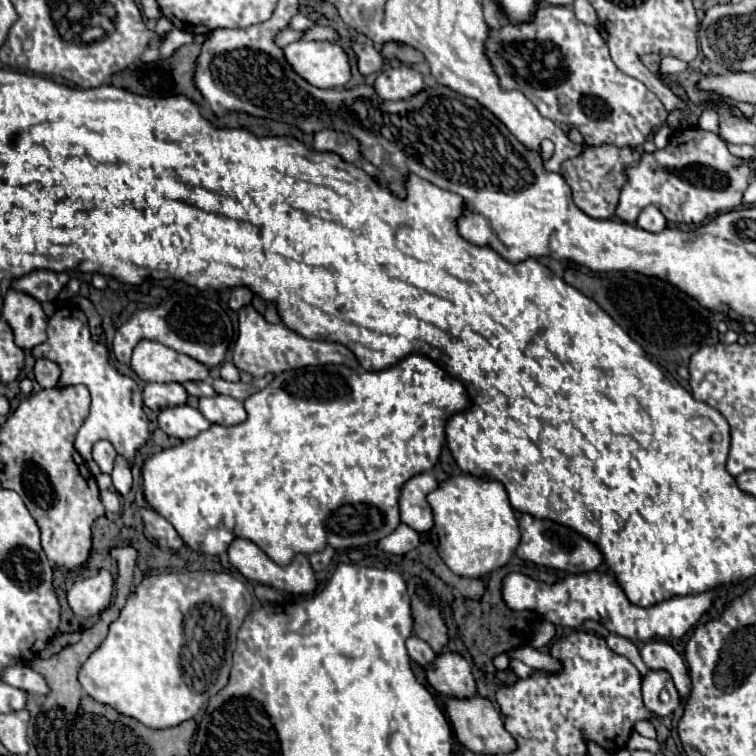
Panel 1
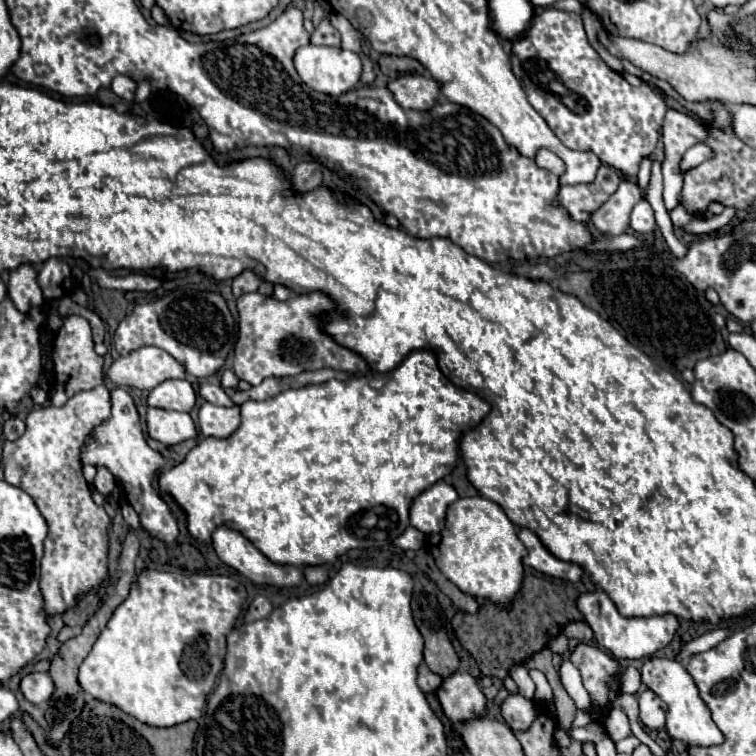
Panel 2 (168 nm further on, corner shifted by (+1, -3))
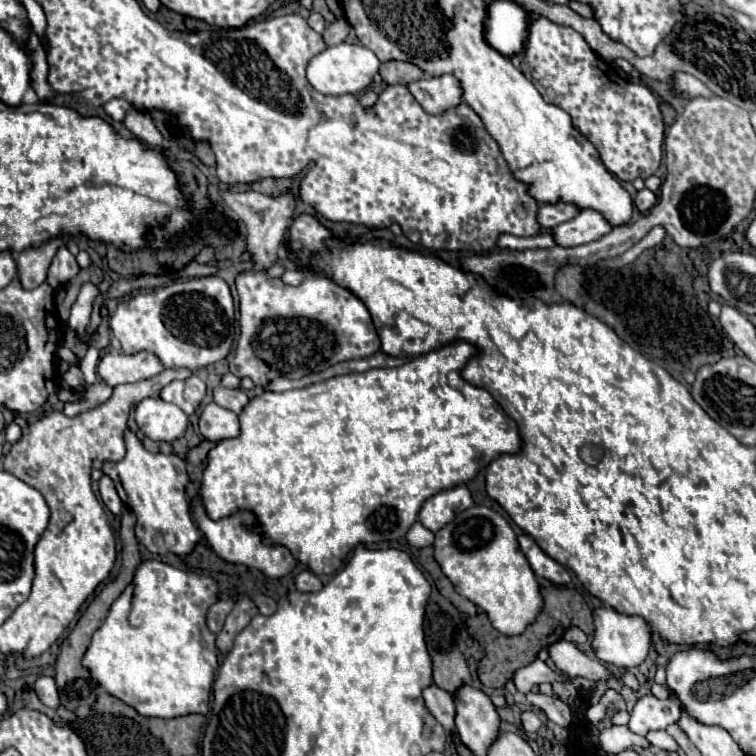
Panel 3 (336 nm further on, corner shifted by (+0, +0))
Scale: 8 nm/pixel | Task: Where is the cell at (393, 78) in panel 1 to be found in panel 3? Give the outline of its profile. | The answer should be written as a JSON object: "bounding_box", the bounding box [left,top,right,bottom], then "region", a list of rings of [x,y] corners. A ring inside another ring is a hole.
{"bounding_box":[407,76,463,114],"region":[[[455,76],[421,78],[411,82],[407,88],[429,114],[443,114],[463,102],[463,88]]]}

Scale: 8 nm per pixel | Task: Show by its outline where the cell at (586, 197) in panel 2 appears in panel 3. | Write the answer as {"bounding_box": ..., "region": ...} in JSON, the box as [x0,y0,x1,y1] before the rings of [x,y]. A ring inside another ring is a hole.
{"bounding_box":[537,206,577,228],"region":[[[539,206],[537,222],[543,228],[555,228],[561,222],[575,218],[575,214],[577,214],[577,210],[571,210],[571,206]]]}

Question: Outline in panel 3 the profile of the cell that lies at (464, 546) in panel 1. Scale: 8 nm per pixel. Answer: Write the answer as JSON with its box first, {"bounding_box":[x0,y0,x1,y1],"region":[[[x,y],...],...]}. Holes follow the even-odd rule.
{"bounding_box":[435,506,543,636],"region":[[[473,506],[435,534],[435,560],[455,590],[483,608],[493,628],[505,636],[521,634],[543,608],[539,582],[519,550],[511,524],[487,506]]]}

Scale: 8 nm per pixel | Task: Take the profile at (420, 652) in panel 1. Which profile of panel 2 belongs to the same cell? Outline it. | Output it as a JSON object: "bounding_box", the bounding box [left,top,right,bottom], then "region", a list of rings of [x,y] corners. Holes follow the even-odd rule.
{"bounding_box":[418,663,442,693],"region":[[[420,663],[420,665],[418,665],[418,687],[420,687],[424,693],[436,691],[440,683],[442,683],[442,677],[436,675],[436,673],[432,673],[426,663]]]}

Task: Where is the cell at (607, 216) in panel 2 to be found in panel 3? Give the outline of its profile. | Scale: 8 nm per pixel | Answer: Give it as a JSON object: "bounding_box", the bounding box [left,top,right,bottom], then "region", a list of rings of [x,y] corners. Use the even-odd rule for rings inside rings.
{"bounding_box":[551,210,611,248],"region":[[[581,210],[573,220],[567,220],[553,228],[551,236],[557,246],[569,248],[589,244],[607,232],[611,232],[611,226],[607,226],[607,222],[603,222],[595,210]]]}

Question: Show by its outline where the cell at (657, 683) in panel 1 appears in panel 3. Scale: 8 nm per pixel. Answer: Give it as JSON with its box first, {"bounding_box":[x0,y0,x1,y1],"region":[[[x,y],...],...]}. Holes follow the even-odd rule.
{"bounding_box":[627,694,679,736],"region":[[[649,694],[637,700],[627,726],[631,732],[645,736],[651,730],[665,730],[669,724],[677,722],[679,716],[679,704],[675,704],[673,700],[659,700]]]}

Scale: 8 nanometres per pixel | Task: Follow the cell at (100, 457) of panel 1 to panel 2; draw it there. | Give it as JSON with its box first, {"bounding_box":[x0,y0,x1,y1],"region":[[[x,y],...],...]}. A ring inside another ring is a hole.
{"bounding_box":[94,467,116,497],"region":[[[98,467],[98,475],[96,475],[96,479],[94,479],[94,487],[96,487],[96,491],[100,491],[104,497],[110,497],[114,485],[116,485],[114,475],[112,475],[106,467]]]}

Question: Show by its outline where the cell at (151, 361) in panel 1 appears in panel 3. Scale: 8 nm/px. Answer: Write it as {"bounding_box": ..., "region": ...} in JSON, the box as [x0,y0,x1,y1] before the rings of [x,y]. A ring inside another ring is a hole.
{"bounding_box":[97,352,163,386],"region":[[[139,352],[139,354],[105,354],[99,360],[97,376],[107,386],[119,386],[119,384],[131,384],[139,380],[153,378],[163,370],[161,362],[155,358],[155,354]]]}

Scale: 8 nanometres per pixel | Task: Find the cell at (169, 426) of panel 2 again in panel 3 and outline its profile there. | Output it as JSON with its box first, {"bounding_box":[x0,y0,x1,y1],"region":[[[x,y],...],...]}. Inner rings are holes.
{"bounding_box":[135,396,187,442],"region":[[[151,396],[135,406],[135,422],[147,438],[173,442],[185,434],[187,414],[179,406]]]}

